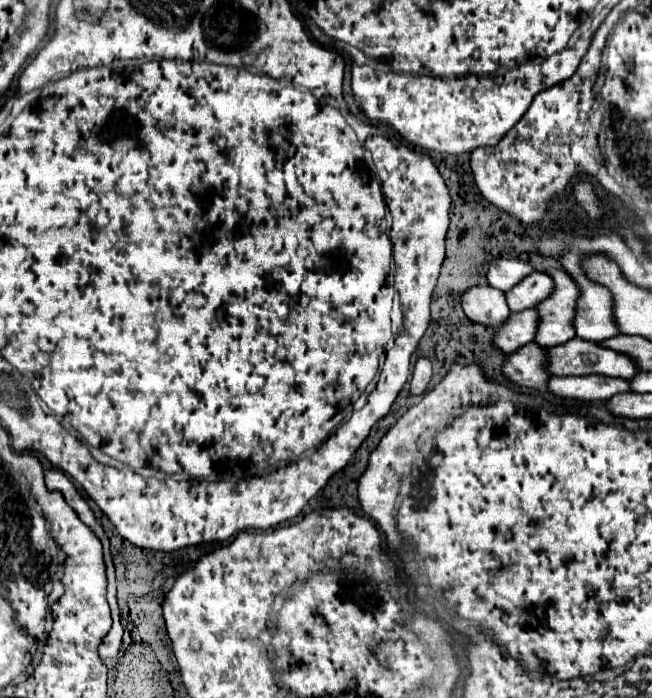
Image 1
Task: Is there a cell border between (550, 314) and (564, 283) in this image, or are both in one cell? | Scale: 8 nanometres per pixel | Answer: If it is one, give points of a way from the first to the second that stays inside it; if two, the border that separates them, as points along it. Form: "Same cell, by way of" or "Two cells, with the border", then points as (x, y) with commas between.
Same cell, by way of (555, 318), (570, 288)

